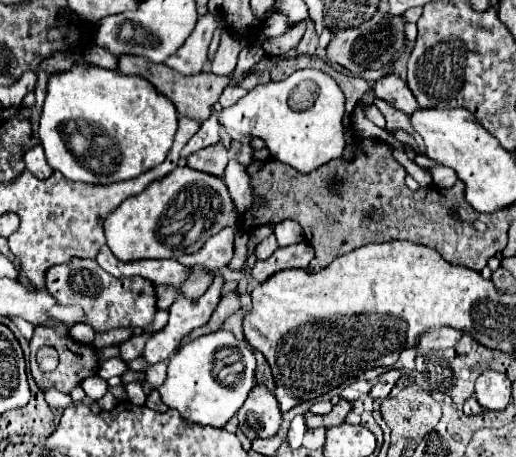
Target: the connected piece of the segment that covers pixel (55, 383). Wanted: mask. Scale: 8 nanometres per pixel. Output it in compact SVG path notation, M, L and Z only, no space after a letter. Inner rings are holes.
M38 327L34 329L34 337L30 341L30 371L32 371L32 377L36 381L36 385L40 389L58 389L62 393L70 393L84 377L90 377L90 375L96 375L98 371L98 355L96 355L96 349L92 345L82 345L82 343L76 343L74 339L70 339L70 335L60 335L56 333L56 329L44 329L44 327ZM42 345L50 345L58 351L58 367L50 373L42 371L36 363L36 353Z

